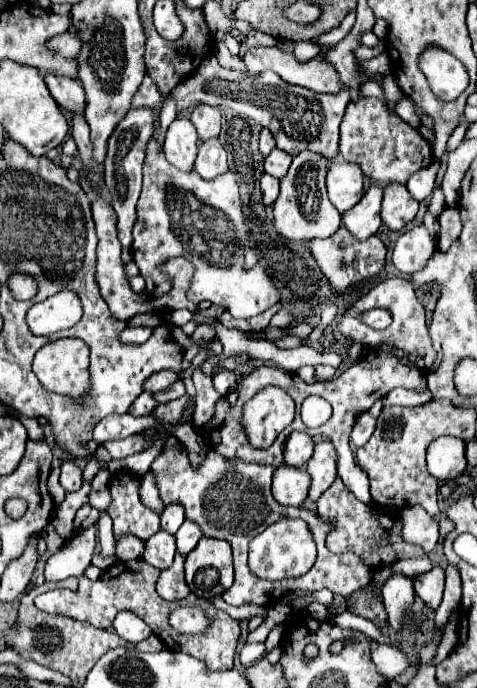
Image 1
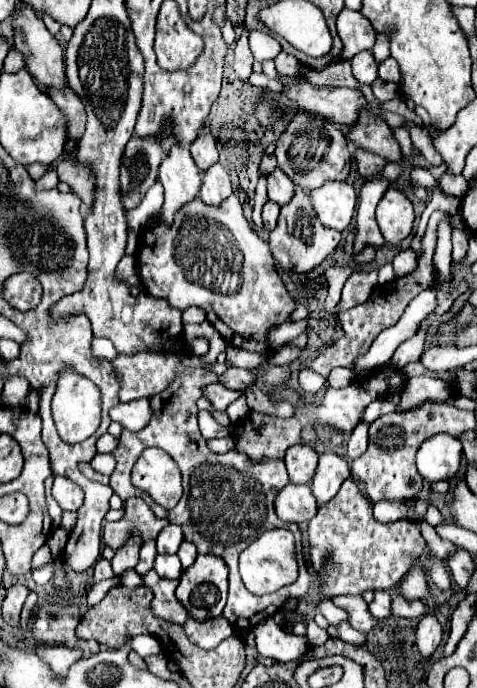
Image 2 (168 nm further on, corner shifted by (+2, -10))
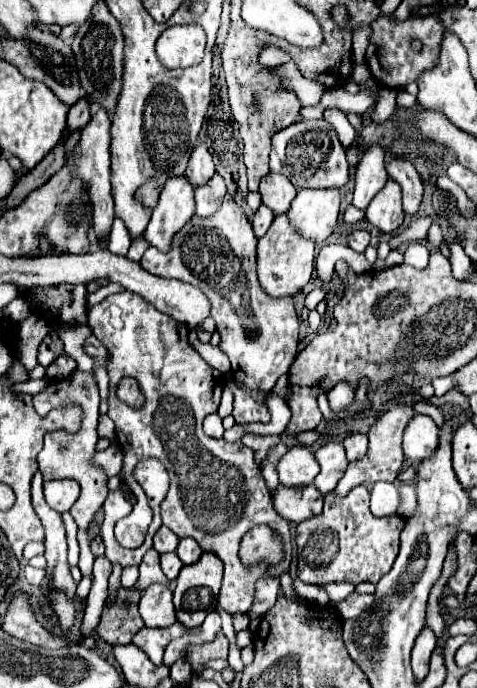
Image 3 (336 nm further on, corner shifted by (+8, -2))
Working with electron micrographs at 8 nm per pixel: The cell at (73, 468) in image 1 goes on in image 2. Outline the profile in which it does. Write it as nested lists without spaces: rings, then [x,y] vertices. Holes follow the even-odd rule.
[[[60,476],[54,478],[52,496],[62,510],[70,510],[70,512],[76,512],[84,502],[84,492],[72,480],[66,480]]]

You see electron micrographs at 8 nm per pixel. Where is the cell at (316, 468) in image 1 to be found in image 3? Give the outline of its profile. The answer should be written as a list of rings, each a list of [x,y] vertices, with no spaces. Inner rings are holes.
[[[326,442],[316,450],[316,460],[320,464],[320,472],[314,478],[314,486],[322,492],[328,494],[336,488],[338,480],[342,478],[348,460],[344,454],[344,446],[338,442]]]

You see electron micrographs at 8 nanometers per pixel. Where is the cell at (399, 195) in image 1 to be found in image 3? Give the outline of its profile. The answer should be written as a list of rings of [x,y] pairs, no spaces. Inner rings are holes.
[[[388,180],[386,186],[374,196],[370,206],[366,208],[366,220],[386,234],[392,234],[400,228],[400,224],[404,222],[404,210],[398,182]]]

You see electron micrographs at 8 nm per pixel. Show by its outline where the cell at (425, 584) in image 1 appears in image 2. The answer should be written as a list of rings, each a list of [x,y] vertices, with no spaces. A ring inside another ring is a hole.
[[[432,614],[422,616],[422,620],[416,628],[416,648],[418,648],[420,656],[424,660],[428,660],[434,654],[434,650],[438,648],[440,640],[442,640],[442,628],[440,628],[438,618]]]

